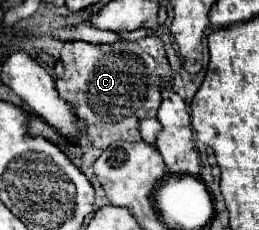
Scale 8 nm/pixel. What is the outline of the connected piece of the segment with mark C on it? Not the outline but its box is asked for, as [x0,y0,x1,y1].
[56,35,174,151]

